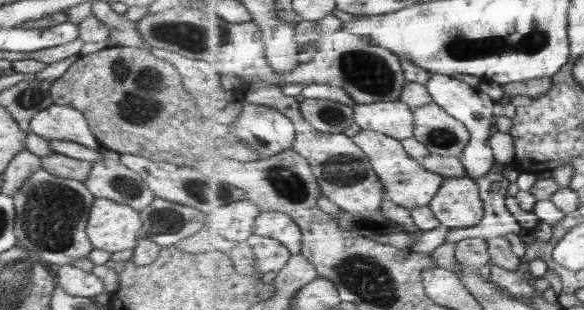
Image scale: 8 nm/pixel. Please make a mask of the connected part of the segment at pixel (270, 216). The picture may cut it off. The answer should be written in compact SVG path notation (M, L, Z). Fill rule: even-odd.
M262 211L256 221L255 233L281 240L296 256L303 254L303 230L290 214Z

